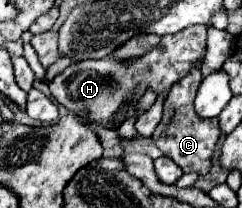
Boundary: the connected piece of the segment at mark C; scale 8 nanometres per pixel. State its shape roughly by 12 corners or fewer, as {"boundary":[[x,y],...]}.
{"boundary":[[192,67],[164,101],[152,141],[184,173],[206,175],[220,137],[202,119]]}

